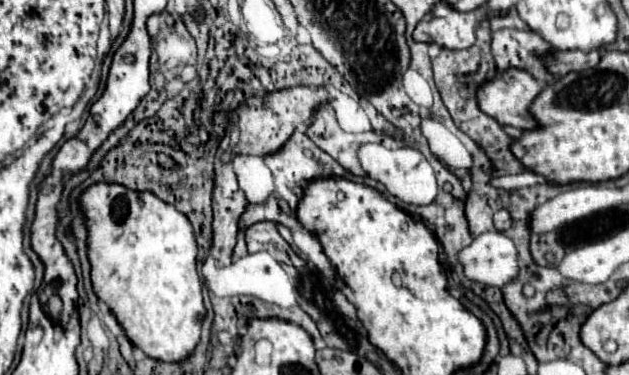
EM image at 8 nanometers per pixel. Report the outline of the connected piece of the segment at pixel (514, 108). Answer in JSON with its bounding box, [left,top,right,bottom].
[478,69,542,129]

